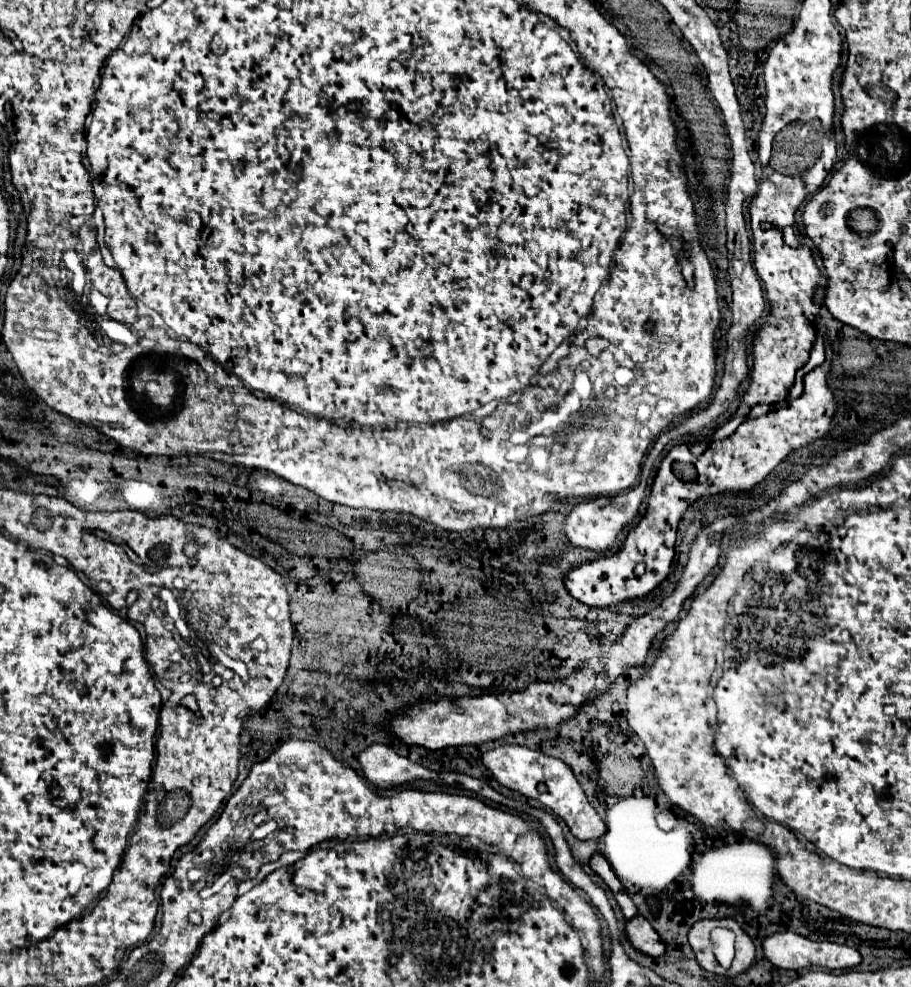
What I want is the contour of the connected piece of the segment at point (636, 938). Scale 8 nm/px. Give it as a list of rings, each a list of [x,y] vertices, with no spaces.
[[[636,915],[626,923],[626,937],[636,951],[648,957],[660,957],[666,951],[666,945],[660,941],[658,933],[642,915]]]

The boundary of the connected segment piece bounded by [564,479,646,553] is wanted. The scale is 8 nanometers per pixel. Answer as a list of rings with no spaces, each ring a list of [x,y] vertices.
[[[640,479],[640,483],[634,489],[622,491],[618,495],[602,495],[602,497],[578,503],[564,521],[564,535],[576,547],[584,547],[584,549],[590,549],[596,553],[608,551],[614,543],[614,537],[624,527],[628,527],[634,521],[634,517],[638,515],[638,507],[644,499],[644,491],[646,491],[646,479]]]

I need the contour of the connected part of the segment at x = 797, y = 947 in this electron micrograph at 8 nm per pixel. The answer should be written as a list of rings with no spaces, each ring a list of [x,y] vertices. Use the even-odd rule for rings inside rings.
[[[774,933],[762,941],[762,949],[766,959],[780,969],[804,969],[804,967],[824,967],[830,971],[844,971],[850,967],[856,967],[860,963],[860,953],[846,945],[836,943],[816,943],[806,937],[800,937],[796,933]]]

